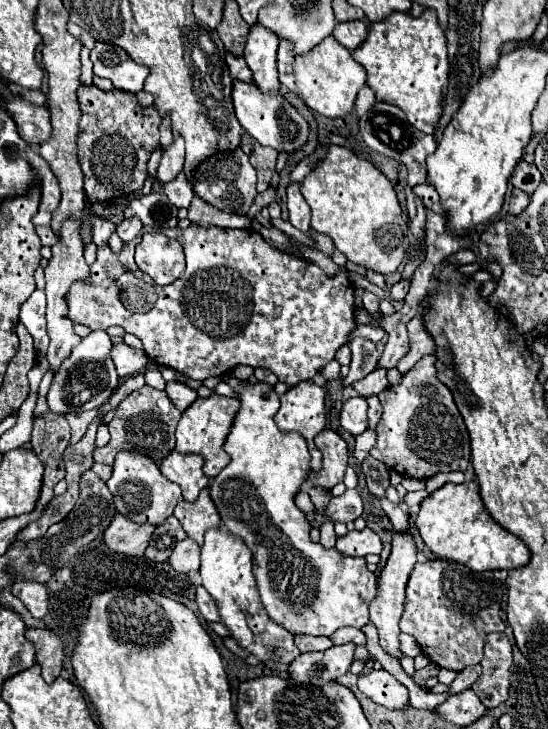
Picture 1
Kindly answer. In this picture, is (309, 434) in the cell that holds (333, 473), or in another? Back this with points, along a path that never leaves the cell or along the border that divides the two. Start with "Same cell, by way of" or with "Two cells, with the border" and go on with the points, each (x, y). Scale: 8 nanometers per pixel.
Two cells, with the border (311, 470), (318, 471), (320, 469), (322, 453), (321, 451), (319, 451), (319, 448), (315, 445), (314, 440), (315, 437), (324, 428), (327, 427)

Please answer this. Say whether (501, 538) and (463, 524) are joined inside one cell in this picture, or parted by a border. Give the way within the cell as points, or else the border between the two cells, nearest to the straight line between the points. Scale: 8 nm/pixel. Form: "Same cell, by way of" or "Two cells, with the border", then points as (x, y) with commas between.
Same cell, by way of (482, 532)

